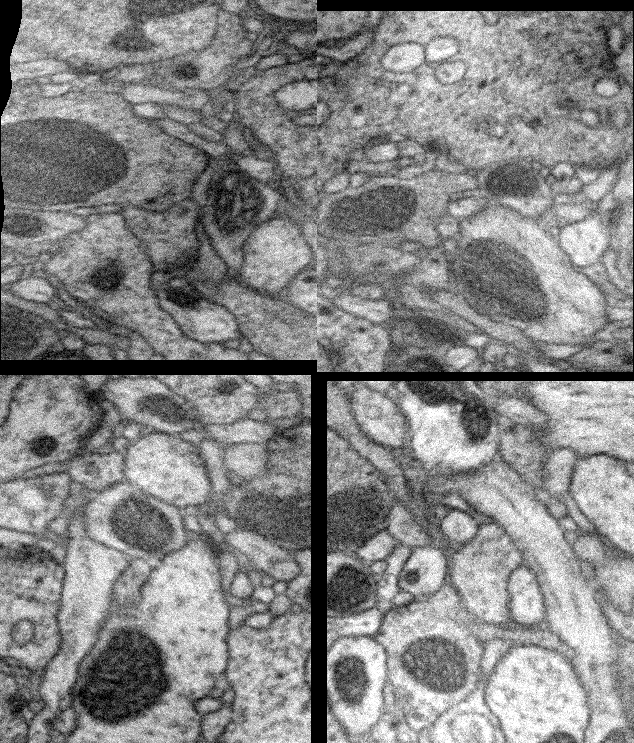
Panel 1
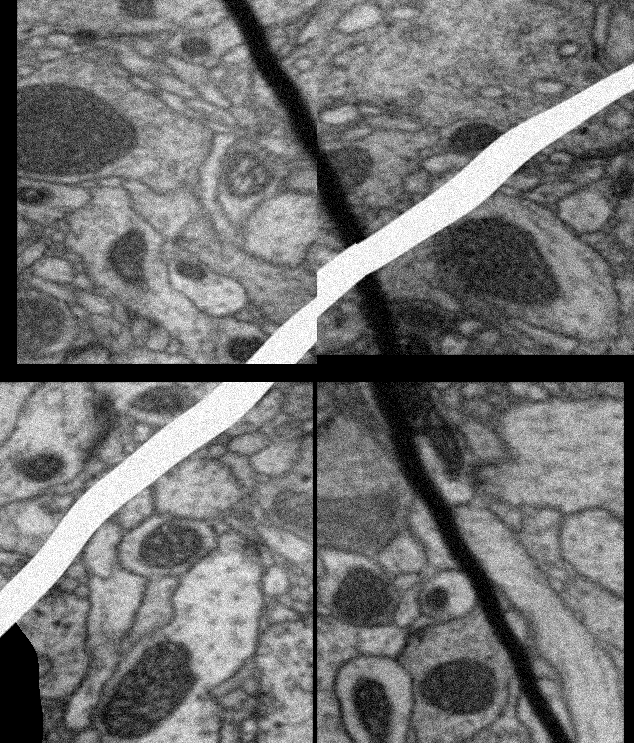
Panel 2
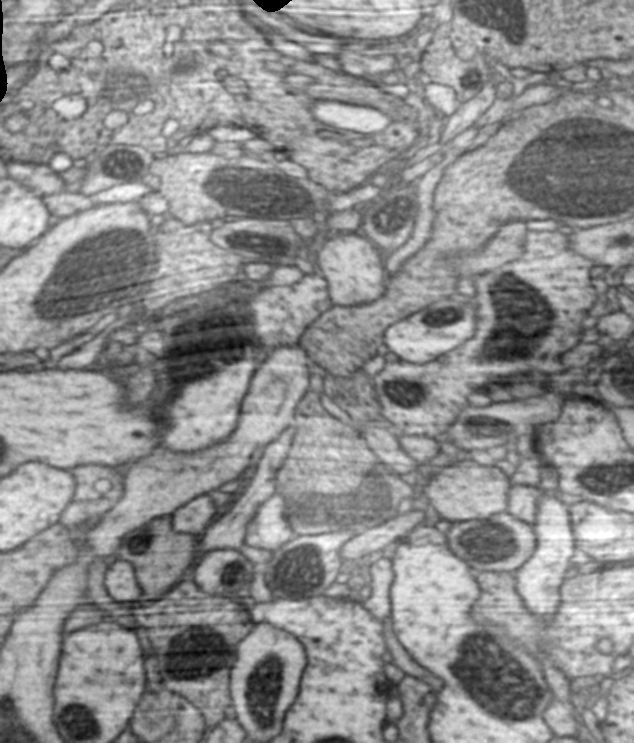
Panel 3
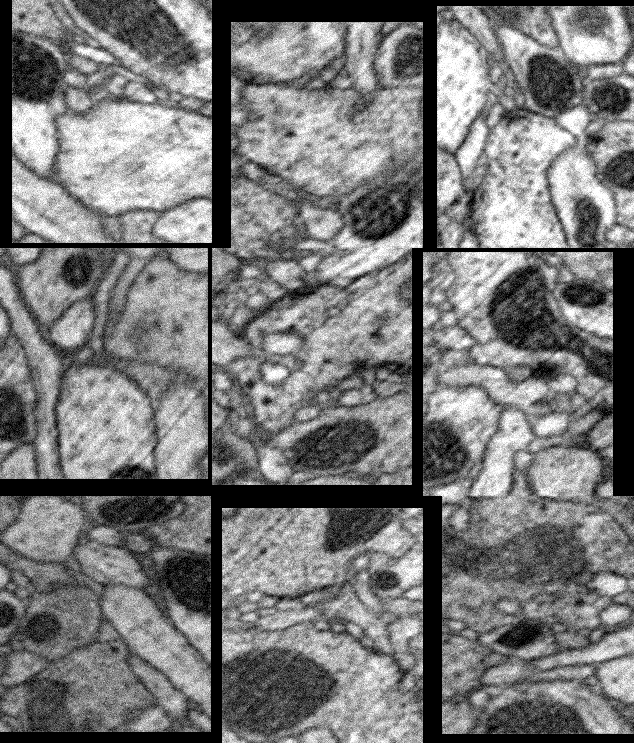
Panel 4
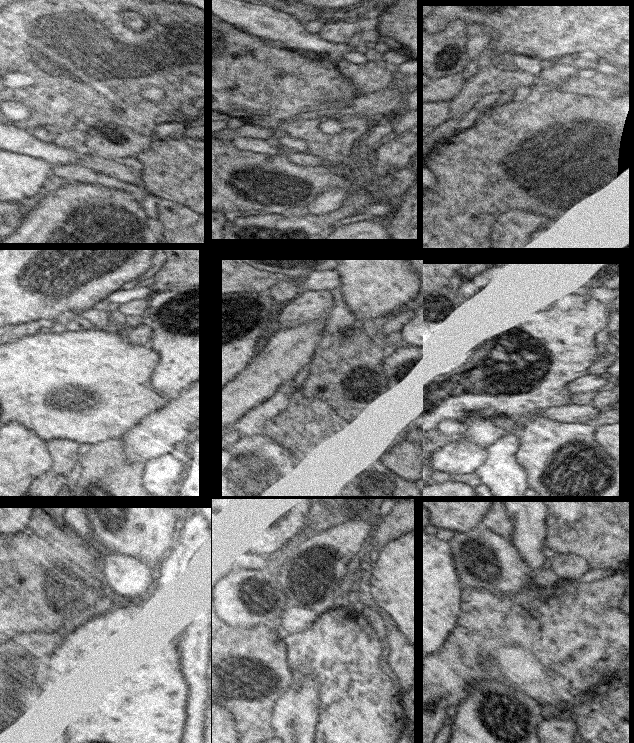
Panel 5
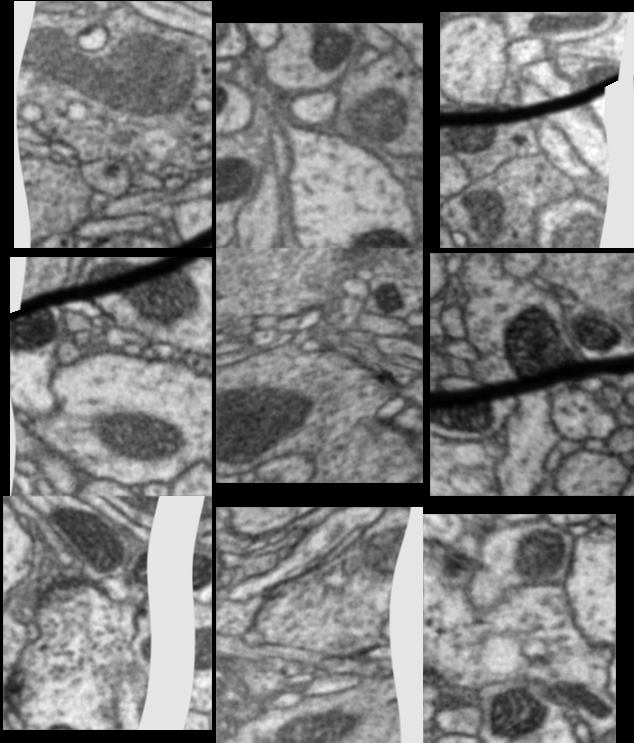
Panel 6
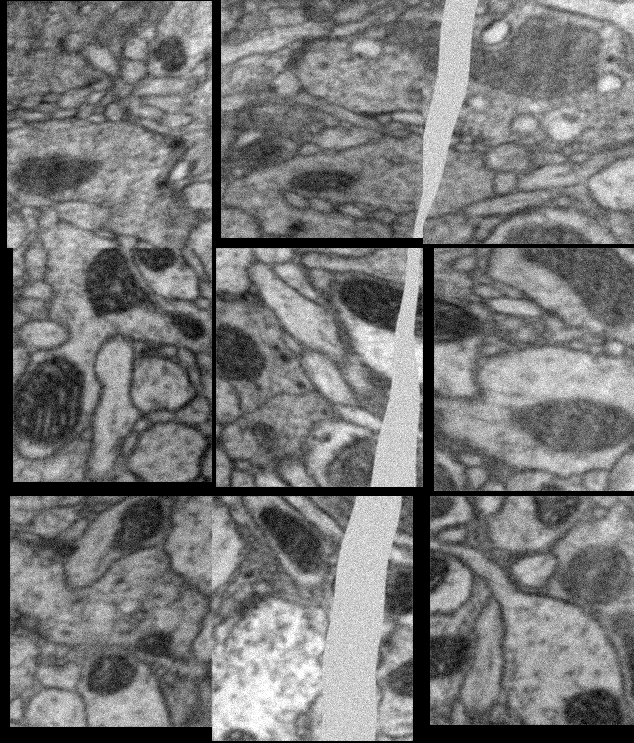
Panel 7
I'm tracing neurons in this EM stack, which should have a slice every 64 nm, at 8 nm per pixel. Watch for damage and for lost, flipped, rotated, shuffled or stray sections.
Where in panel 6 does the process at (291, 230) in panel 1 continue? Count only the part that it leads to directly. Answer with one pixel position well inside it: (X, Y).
(466, 57)

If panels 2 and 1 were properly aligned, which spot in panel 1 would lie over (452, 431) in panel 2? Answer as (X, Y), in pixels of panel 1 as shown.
(481, 399)

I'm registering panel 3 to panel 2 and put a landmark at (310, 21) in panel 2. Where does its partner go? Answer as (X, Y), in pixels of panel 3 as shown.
(296, 38)

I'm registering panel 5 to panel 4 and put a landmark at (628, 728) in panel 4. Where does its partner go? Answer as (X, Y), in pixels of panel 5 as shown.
(18, 225)

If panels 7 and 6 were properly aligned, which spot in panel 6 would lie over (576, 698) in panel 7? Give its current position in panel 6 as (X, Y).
(367, 234)

